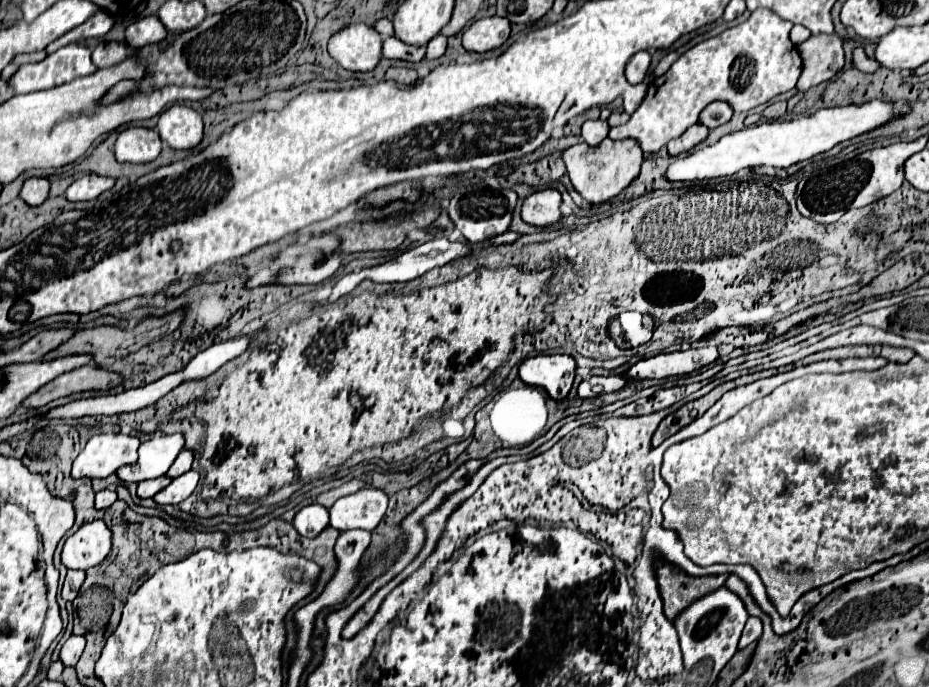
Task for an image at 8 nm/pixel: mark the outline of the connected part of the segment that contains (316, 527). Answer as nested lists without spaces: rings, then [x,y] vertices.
[[[312,503],[308,507],[304,507],[296,519],[294,519],[294,527],[296,531],[302,535],[302,537],[318,537],[326,527],[328,527],[328,509],[318,505],[318,503]]]

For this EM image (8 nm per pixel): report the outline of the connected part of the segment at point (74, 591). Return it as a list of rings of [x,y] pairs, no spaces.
[[[68,571],[64,587],[62,587],[62,599],[64,601],[74,601],[76,595],[78,595],[78,589],[84,583],[84,579],[86,579],[84,571]]]

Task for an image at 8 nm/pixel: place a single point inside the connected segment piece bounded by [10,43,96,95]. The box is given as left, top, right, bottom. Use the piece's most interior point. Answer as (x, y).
(72, 61)

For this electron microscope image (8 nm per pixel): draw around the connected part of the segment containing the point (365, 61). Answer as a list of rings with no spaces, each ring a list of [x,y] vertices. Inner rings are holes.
[[[358,23],[332,35],[328,51],[340,67],[354,73],[368,73],[382,59],[382,37],[376,29],[362,27],[362,23]]]

